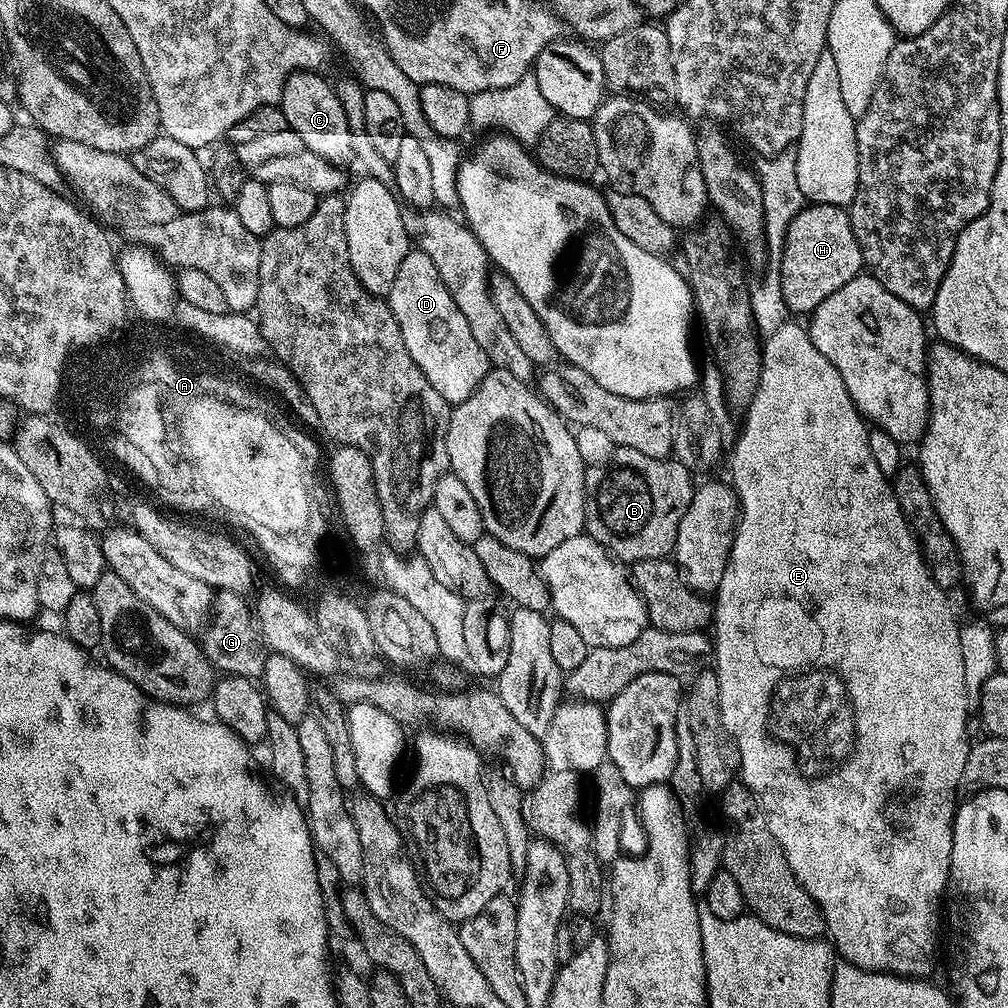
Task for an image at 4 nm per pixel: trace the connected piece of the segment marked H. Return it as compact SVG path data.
M839 204L805 206L786 230L778 263L782 298L792 314L812 313L834 290L842 290L850 278L861 275L866 268L858 238L854 238L851 215Z

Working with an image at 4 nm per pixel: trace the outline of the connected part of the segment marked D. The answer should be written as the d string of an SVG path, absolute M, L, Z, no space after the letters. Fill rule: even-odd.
M409 250L406 258L402 258L402 266L398 266L398 274L394 274L394 286L390 286L386 299L398 322L398 330L402 330L402 342L406 342L410 358L426 374L430 386L452 406L470 398L482 378L486 378L490 365L429 255Z

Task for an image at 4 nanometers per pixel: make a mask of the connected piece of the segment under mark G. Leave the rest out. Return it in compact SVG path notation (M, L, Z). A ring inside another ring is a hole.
M217 591L210 609L210 619L203 629L202 647L204 656L212 663L217 673L230 676L246 676L249 678L263 677L266 658L269 653L260 638L250 604L238 592Z

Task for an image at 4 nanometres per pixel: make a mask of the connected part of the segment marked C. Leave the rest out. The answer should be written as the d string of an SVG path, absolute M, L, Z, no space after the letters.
M294 72L284 84L282 98L278 107L286 114L288 127L298 134L301 145L307 151L326 158L337 166L348 166L355 161L355 138L347 122L346 111L338 100L338 94L331 83L329 85L315 72Z

